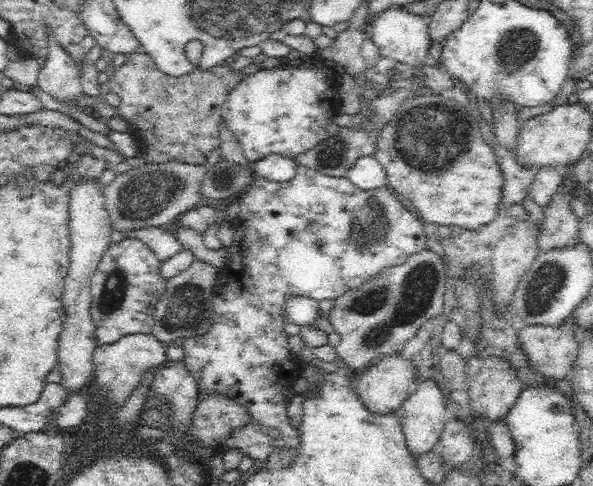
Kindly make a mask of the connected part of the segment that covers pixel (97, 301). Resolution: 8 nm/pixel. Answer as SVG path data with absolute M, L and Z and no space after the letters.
M126 238L107 247L96 276L90 281L88 315L94 326L94 344L97 347L111 344L129 333L152 332L153 311L166 285L166 281L158 273L159 263L160 260L155 257L153 250L138 238Z

